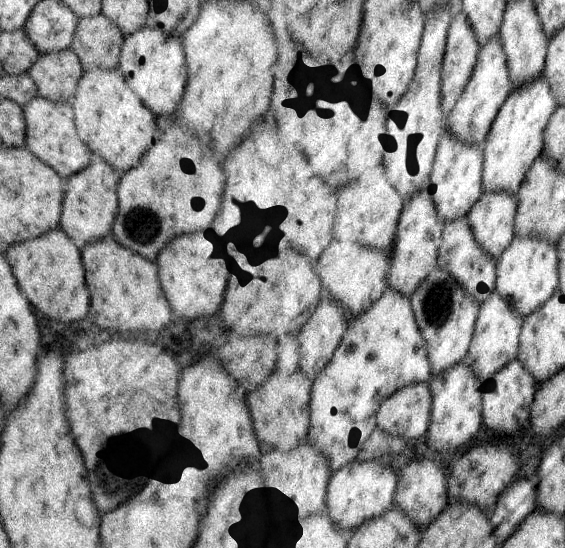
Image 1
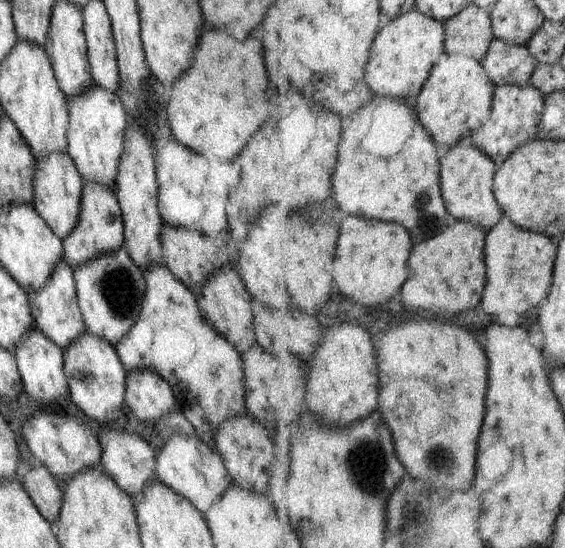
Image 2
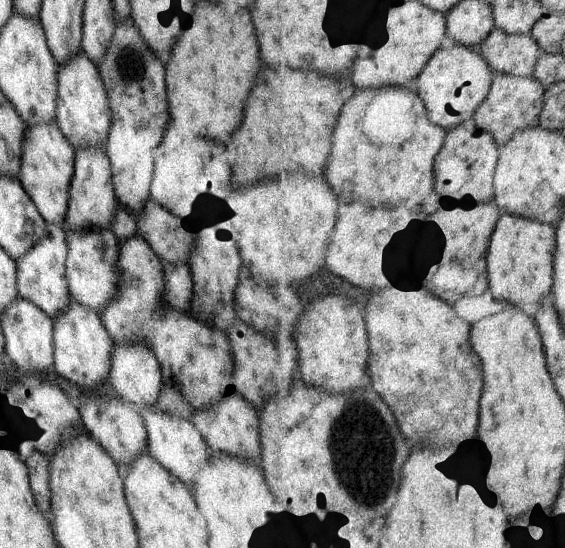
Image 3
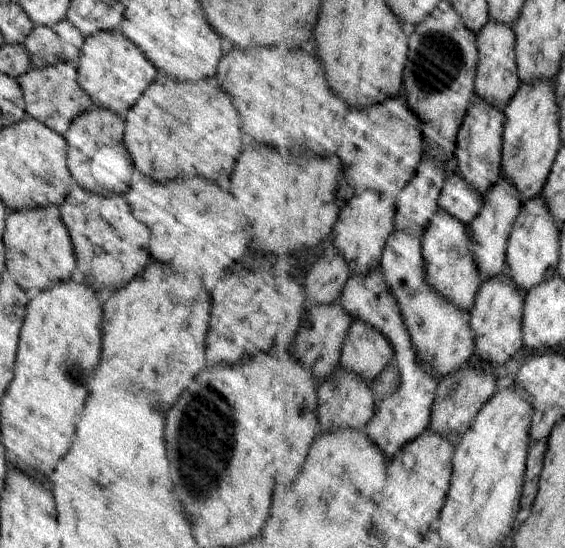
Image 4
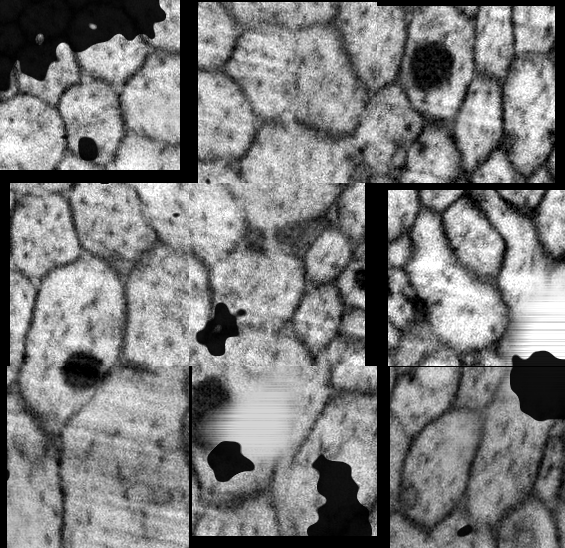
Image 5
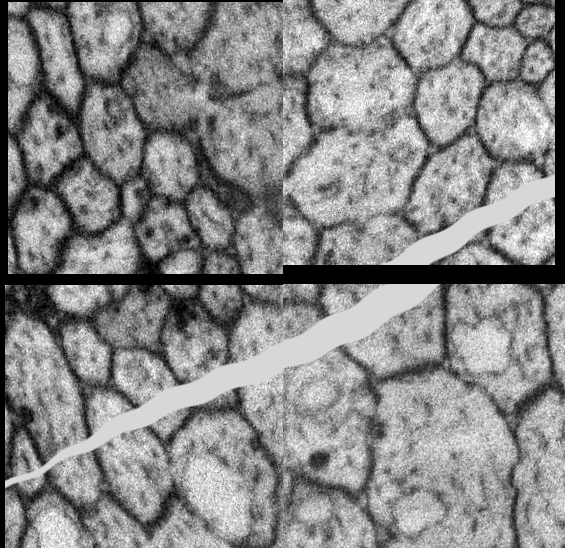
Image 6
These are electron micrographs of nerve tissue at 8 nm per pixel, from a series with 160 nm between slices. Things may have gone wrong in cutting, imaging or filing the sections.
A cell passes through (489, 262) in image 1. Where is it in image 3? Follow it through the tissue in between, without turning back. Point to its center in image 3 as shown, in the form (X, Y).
(91, 204)

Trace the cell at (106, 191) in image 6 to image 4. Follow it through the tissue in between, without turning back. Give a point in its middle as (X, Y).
(451, 269)

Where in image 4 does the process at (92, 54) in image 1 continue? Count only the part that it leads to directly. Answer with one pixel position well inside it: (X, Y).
(89, 11)

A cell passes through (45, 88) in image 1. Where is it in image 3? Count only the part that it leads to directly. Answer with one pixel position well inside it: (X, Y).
(515, 56)

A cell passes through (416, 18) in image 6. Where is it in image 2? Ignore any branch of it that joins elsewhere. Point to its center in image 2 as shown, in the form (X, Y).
(458, 98)

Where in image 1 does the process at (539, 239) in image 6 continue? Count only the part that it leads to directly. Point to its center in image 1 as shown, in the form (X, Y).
(47, 272)

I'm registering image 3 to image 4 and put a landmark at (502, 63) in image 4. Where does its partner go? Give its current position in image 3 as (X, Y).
(62, 63)

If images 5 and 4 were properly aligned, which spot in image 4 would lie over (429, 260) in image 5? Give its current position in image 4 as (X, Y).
(418, 254)

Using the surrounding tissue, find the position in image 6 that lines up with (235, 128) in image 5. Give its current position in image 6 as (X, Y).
(325, 112)

